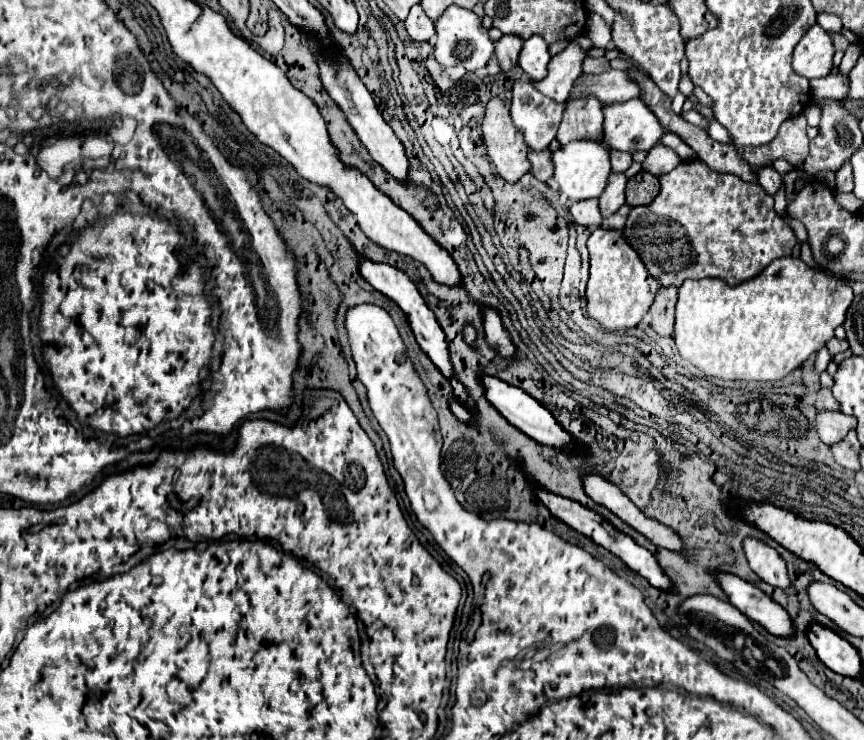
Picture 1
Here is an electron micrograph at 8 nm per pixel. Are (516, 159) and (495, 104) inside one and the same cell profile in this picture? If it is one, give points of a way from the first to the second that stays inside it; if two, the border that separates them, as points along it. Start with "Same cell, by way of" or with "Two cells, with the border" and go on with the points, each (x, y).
Same cell, by way of (495, 132)

